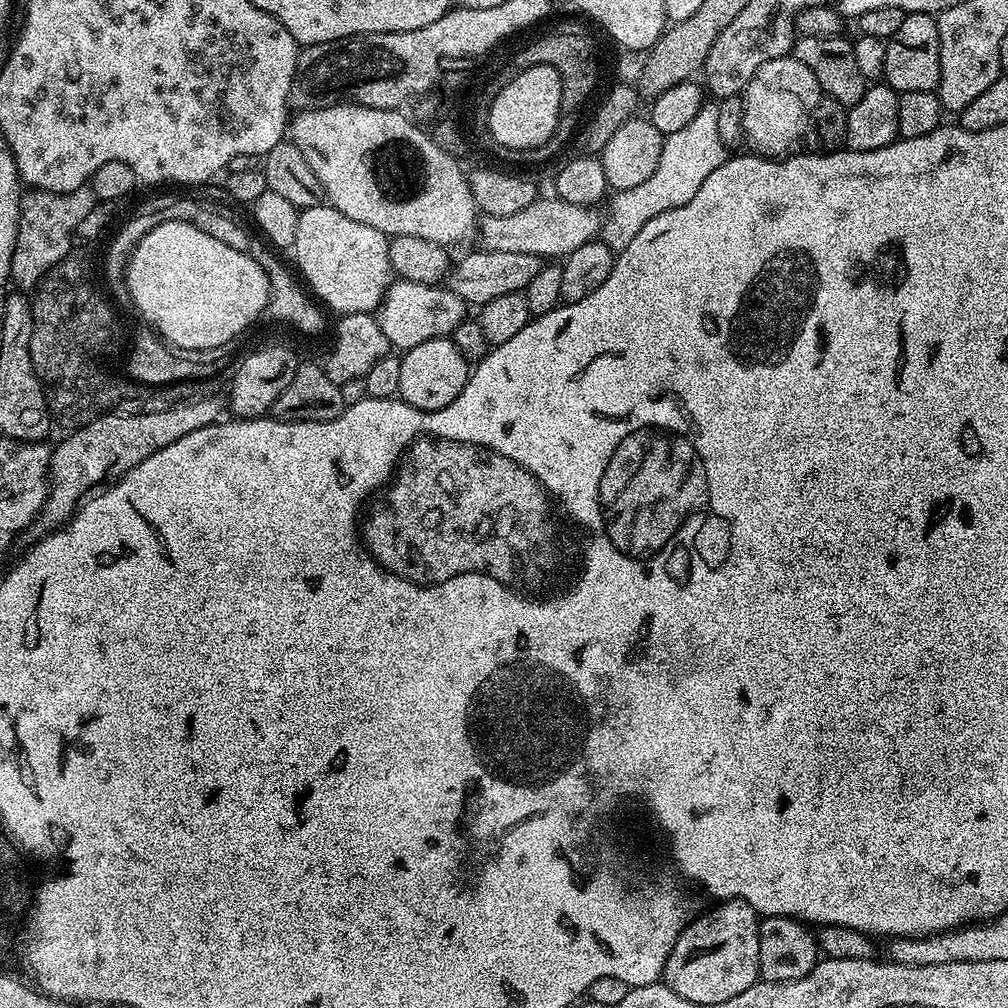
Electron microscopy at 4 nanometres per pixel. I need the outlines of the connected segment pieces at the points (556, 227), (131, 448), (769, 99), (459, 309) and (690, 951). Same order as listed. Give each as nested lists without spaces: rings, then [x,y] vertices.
[[[537,198],[526,210],[505,216],[484,216],[478,224],[478,237],[485,249],[502,250],[510,254],[534,254],[541,258],[563,258],[595,239],[602,230],[599,207],[574,206],[574,202],[555,198]]]
[[[223,395],[200,396],[197,400],[185,399],[170,410],[160,410],[158,414],[99,416],[97,420],[69,431],[72,433],[60,445],[52,448],[52,465],[48,467],[48,496],[34,521],[35,527],[40,527],[39,531],[47,534],[67,524],[93,490],[119,480],[132,468],[146,462],[150,454],[166,450],[170,442],[178,442],[178,438],[186,438],[186,434],[194,434],[194,430],[217,423],[225,415],[223,412],[226,412]]]
[[[791,54],[779,56],[770,62],[762,62],[758,70],[750,78],[750,82],[744,87],[743,92],[750,92],[750,100],[744,100],[748,104],[748,116],[744,127],[744,140],[752,143],[757,153],[765,158],[780,158],[789,151],[792,143],[801,139],[804,131],[804,123],[808,117],[808,111],[798,104],[798,100],[782,90],[772,90],[778,86],[778,78],[772,72],[804,72],[806,66],[798,62]]]
[[[396,278],[380,303],[378,319],[382,326],[382,334],[386,334],[389,345],[393,349],[400,348],[396,350],[407,350],[439,336],[451,337],[455,328],[469,315],[468,311],[469,305],[447,286]]]
[[[725,900],[701,911],[674,942],[670,958],[666,958],[663,983],[674,994],[702,1006],[742,994],[760,975],[759,926],[758,913],[745,900]]]

